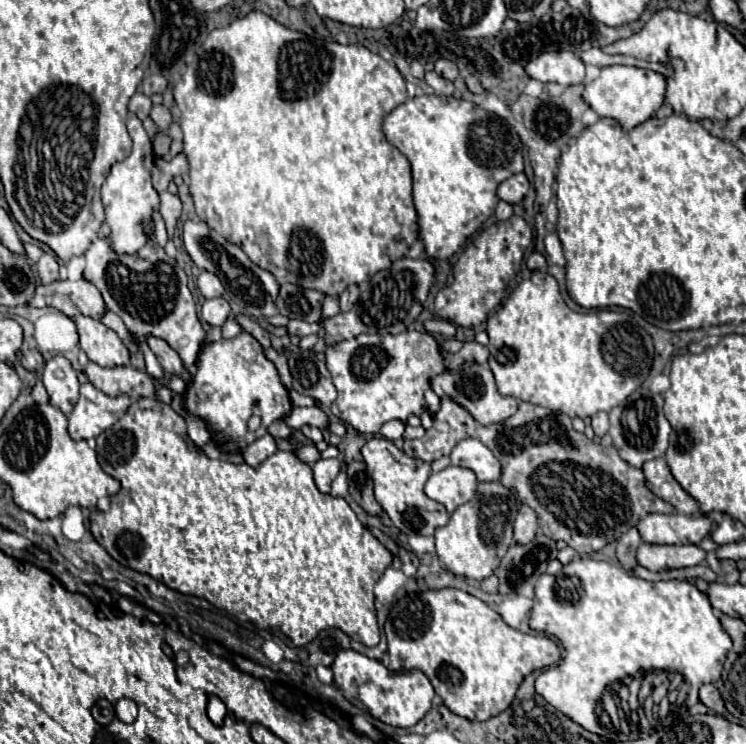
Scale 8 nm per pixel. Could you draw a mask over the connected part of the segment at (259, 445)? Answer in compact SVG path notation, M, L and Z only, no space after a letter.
M265 435L261 439L257 439L255 443L251 443L245 451L243 451L243 457L245 457L245 463L257 467L259 463L263 463L267 457L271 457L273 453L277 451L277 445L275 445L275 439L271 435Z

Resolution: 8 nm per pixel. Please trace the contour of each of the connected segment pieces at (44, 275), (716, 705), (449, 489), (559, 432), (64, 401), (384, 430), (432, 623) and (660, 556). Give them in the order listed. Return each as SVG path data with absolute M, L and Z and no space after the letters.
M43 255L39 261L37 261L37 273L39 273L39 279L41 283L55 283L59 281L59 263L55 257L51 255Z
M703 685L699 689L699 699L703 701L703 705L707 705L709 709L713 709L715 713L723 713L725 711L725 705L723 705L723 699L717 691L715 685Z
M447 467L439 473L431 473L425 483L427 497L443 503L449 513L453 513L459 505L471 501L475 497L477 475L467 467Z
M441 397L433 425L421 439L405 439L403 451L409 457L431 463L451 453L453 439L465 437L475 437L493 451L503 465L503 485L515 489L519 501L537 513L541 531L549 533L555 541L563 539L579 553L603 549L647 513L675 513L669 503L651 495L641 469L625 463L615 447L595 447L597 443L573 431L567 415L531 403L519 403L517 413L503 423L481 425L475 423L465 407Z
M61 355L53 357L45 367L43 383L49 393L51 405L69 415L79 399L79 381L77 373L71 369L71 363Z
M393 419L393 421L387 421L387 423L381 427L381 435L383 435L385 439L395 441L395 439L401 439L401 437L403 437L403 429L405 429L405 423L399 421L399 419Z
M441 589L441 591L403 595L389 611L389 617L385 623L385 635L389 643L387 653L391 657L391 669L423 671L429 677L435 693L443 699L445 707L451 713L461 715L469 721L487 721L503 713L515 699L515 693L525 675L529 675L535 669L551 667L561 659L561 651L553 639L541 633L527 635L509 627L501 619L501 615L493 611L487 603L459 589Z
M641 543L637 549L637 563L651 571L669 571L679 567L699 565L707 553L697 545L651 545Z

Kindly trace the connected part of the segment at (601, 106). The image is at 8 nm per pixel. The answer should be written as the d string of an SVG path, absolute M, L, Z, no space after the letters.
M611 65L603 67L601 75L585 85L583 99L597 111L599 117L613 117L623 125L623 129L633 129L635 125L655 115L655 111L665 101L665 89L667 89L667 79L661 73L641 67Z

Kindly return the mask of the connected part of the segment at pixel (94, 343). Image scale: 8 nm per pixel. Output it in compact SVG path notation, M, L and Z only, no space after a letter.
M77 315L73 321L79 333L79 347L87 353L89 361L101 367L129 365L129 351L113 329L85 315Z

